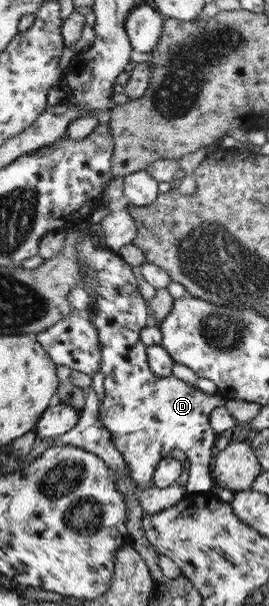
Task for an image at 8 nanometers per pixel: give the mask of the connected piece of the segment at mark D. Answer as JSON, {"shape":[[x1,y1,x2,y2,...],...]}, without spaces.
{"shape":[[88,229,75,247,81,282,84,279,82,264,86,263,94,270,98,284,96,309,91,319,101,346,98,371,104,376,104,397,99,403,98,418,110,433,114,449,122,455,132,483,138,489,152,487,150,479,154,468,176,449,181,450,190,463,187,492,200,495,212,490,212,446,216,433,209,425,209,412,223,405,224,400,215,394,204,394,172,374,164,377,152,374,147,365,146,346,138,338,138,332,147,324,146,302,138,291,131,267,109,248,92,245]]}

